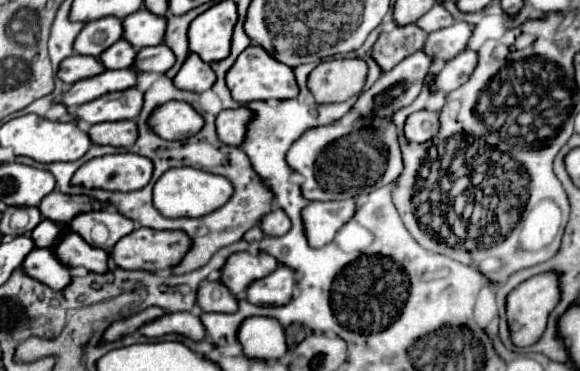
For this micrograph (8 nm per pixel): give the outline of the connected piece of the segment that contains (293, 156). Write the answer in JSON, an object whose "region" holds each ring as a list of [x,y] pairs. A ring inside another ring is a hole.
{"region":[[[360,116],[354,118],[354,126],[344,126],[340,120],[308,128],[288,150],[286,156],[288,164],[300,172],[306,180],[302,184],[302,194],[308,200],[344,200],[354,198],[362,192],[370,192],[374,188],[380,188],[384,184],[394,182],[402,174],[402,154],[400,154],[400,142],[398,142],[398,130],[396,124],[390,118],[378,118],[378,116]]]}

